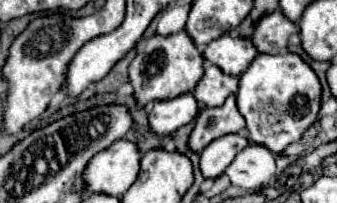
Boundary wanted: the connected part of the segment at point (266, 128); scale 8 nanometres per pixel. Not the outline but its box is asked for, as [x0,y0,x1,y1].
[237,52,321,154]

